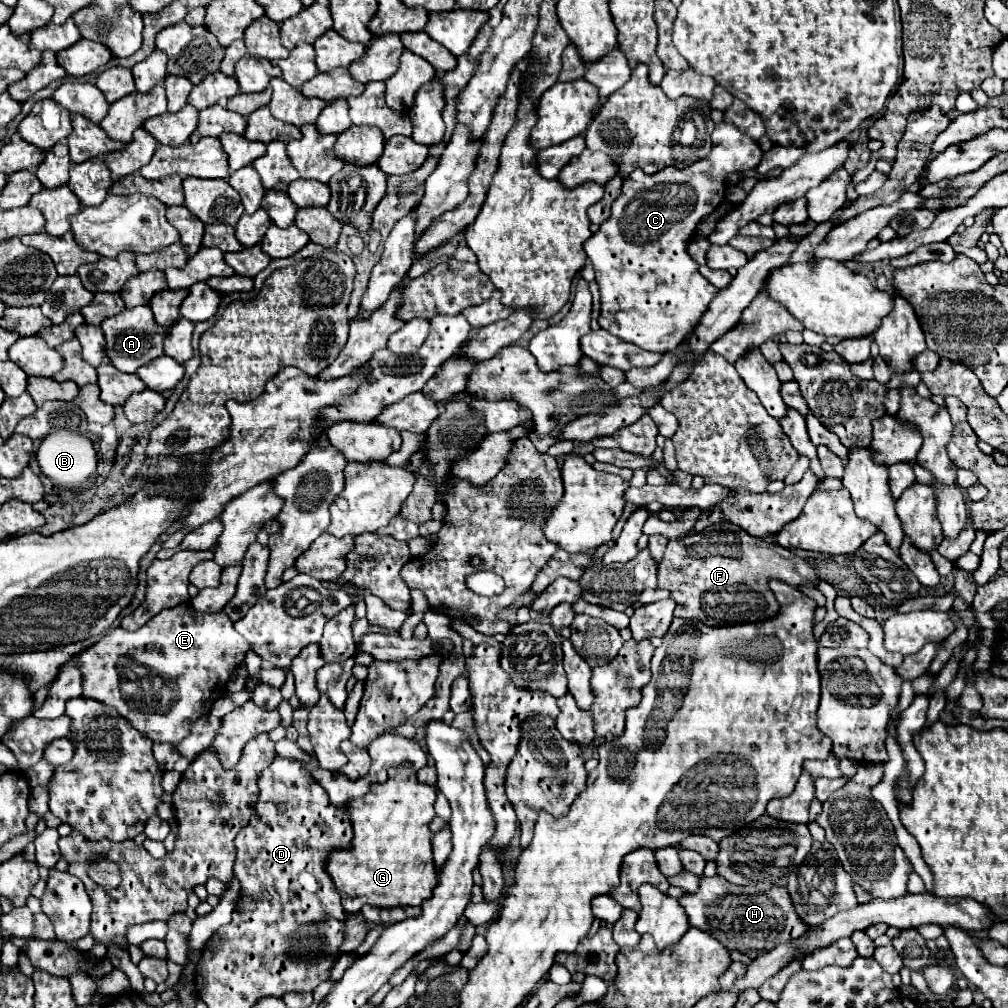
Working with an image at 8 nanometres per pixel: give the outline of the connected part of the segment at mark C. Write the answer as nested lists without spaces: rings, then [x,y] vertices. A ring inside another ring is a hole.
[[[718,122],[712,134],[712,152],[708,160],[696,162],[684,170],[668,166],[652,176],[644,174],[642,170],[634,170],[628,180],[622,182],[622,194],[612,204],[612,216],[592,238],[588,238],[588,242],[584,242],[584,252],[594,266],[600,288],[600,328],[640,346],[642,350],[676,350],[676,346],[684,340],[684,334],[688,334],[688,330],[698,324],[710,300],[718,294],[718,288],[698,272],[698,264],[688,254],[688,244],[694,236],[694,230],[704,216],[722,204],[726,194],[726,176],[730,172],[756,168],[760,158],[762,150],[752,138],[748,138],[748,134],[742,134],[732,124]]]

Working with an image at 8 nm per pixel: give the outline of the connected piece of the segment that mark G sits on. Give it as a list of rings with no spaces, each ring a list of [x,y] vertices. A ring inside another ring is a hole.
[[[410,764],[396,768],[395,778],[388,778],[384,784],[372,786],[364,798],[354,798],[348,802],[348,816],[354,828],[354,838],[348,850],[332,850],[326,860],[326,870],[342,898],[342,908],[346,914],[358,914],[364,904],[376,908],[396,908],[396,906],[420,906],[424,898],[430,898],[438,874],[432,860],[432,832],[428,828],[434,818],[434,800],[436,788],[420,784]]]

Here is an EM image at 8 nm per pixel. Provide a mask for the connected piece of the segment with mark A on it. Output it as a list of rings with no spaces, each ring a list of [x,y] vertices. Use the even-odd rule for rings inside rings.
[[[138,306],[132,310],[124,308],[120,314],[106,318],[100,328],[106,334],[106,354],[112,362],[112,366],[120,372],[136,372],[140,366],[144,366],[150,360],[160,358],[164,354],[162,342],[168,332],[162,326],[156,326],[150,306]]]

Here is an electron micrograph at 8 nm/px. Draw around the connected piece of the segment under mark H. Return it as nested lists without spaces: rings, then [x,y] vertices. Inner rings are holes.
[[[720,876],[700,878],[700,890],[692,894],[682,894],[678,898],[688,914],[688,924],[692,928],[712,934],[724,948],[736,950],[748,958],[756,958],[778,944],[800,938],[808,926],[796,916],[792,900],[786,888],[772,888],[768,892],[756,892],[756,888],[736,886]]]

